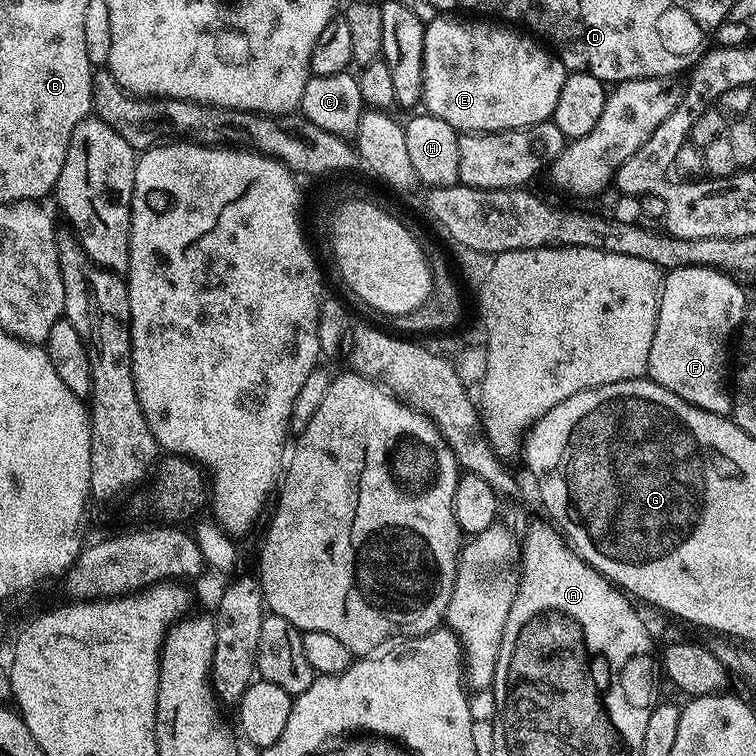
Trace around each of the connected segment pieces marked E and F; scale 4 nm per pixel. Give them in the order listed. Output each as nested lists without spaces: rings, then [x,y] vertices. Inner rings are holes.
[[[438,14],[424,25],[422,104],[423,107],[428,107],[425,108],[427,115],[442,118],[442,122],[450,122],[450,126],[454,126],[461,134],[505,132],[511,128],[529,128],[543,120],[551,120],[554,106],[558,106],[558,94],[562,94],[562,82],[566,82],[568,77],[568,72],[555,51],[549,50],[543,43],[515,27],[500,22],[491,24],[488,21],[491,19],[488,18],[459,20],[458,17],[456,14]]]
[[[686,266],[685,268],[673,268],[665,271],[662,276],[660,286],[660,309],[656,319],[656,329],[654,330],[654,342],[650,342],[650,362],[648,363],[647,379],[654,381],[658,386],[670,390],[670,394],[678,394],[686,402],[690,402],[696,408],[701,408],[707,412],[713,412],[719,416],[728,416],[732,411],[732,393],[730,387],[730,360],[728,364],[728,347],[733,347],[734,337],[739,333],[740,325],[744,322],[744,315],[748,313],[749,297],[744,297],[744,292],[735,284],[733,277],[727,272],[720,271],[719,268],[701,268],[700,266]]]

